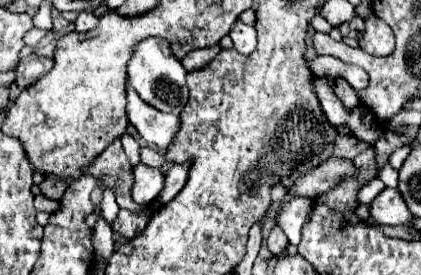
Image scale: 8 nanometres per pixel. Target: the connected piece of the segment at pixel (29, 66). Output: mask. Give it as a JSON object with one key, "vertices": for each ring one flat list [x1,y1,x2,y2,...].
{"vertices":[[32,54,24,60,20,60,20,64,16,68,16,82,20,88,26,88,26,86,34,84,36,80,40,80,50,68,52,68,52,58]]}

